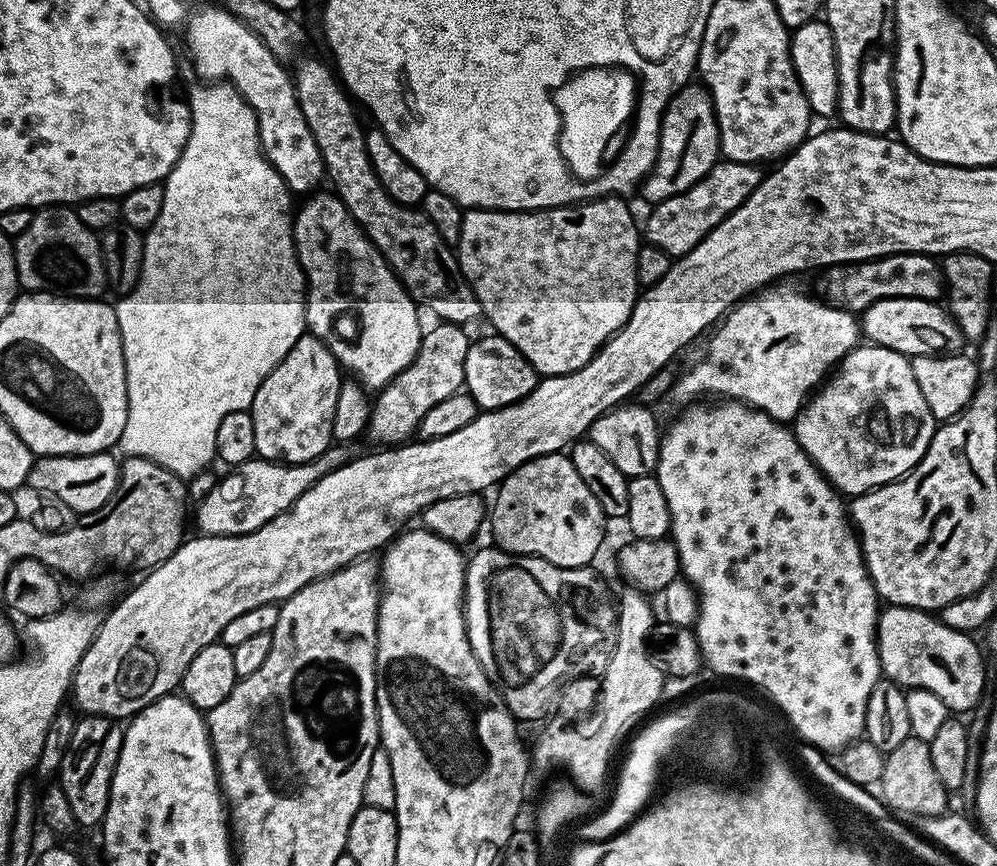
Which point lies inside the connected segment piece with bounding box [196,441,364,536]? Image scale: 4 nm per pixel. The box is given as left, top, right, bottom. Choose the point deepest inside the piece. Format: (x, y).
(269, 487)

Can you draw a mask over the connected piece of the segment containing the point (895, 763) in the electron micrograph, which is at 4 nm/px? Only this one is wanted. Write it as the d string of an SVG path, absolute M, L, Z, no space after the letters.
M914 735L908 736L906 742L894 746L894 750L890 750L885 755L878 792L884 804L896 814L905 812L908 816L923 818L940 816L950 808L950 804L948 804L950 793L942 786L942 781L934 770L928 741Z

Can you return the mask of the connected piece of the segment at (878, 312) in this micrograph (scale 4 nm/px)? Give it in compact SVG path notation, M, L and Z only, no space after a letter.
M886 298L874 302L859 317L860 331L865 341L898 354L913 358L915 356L942 357L956 354L965 347L966 341L948 308L943 303L922 298Z

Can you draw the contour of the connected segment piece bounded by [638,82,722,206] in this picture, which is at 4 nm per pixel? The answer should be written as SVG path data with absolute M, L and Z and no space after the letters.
M689 82L678 89L670 98L668 105L662 109L658 121L660 124L658 154L654 157L652 169L638 188L638 192L641 192L652 206L690 190L690 186L694 186L706 176L722 156L714 102L703 83Z

